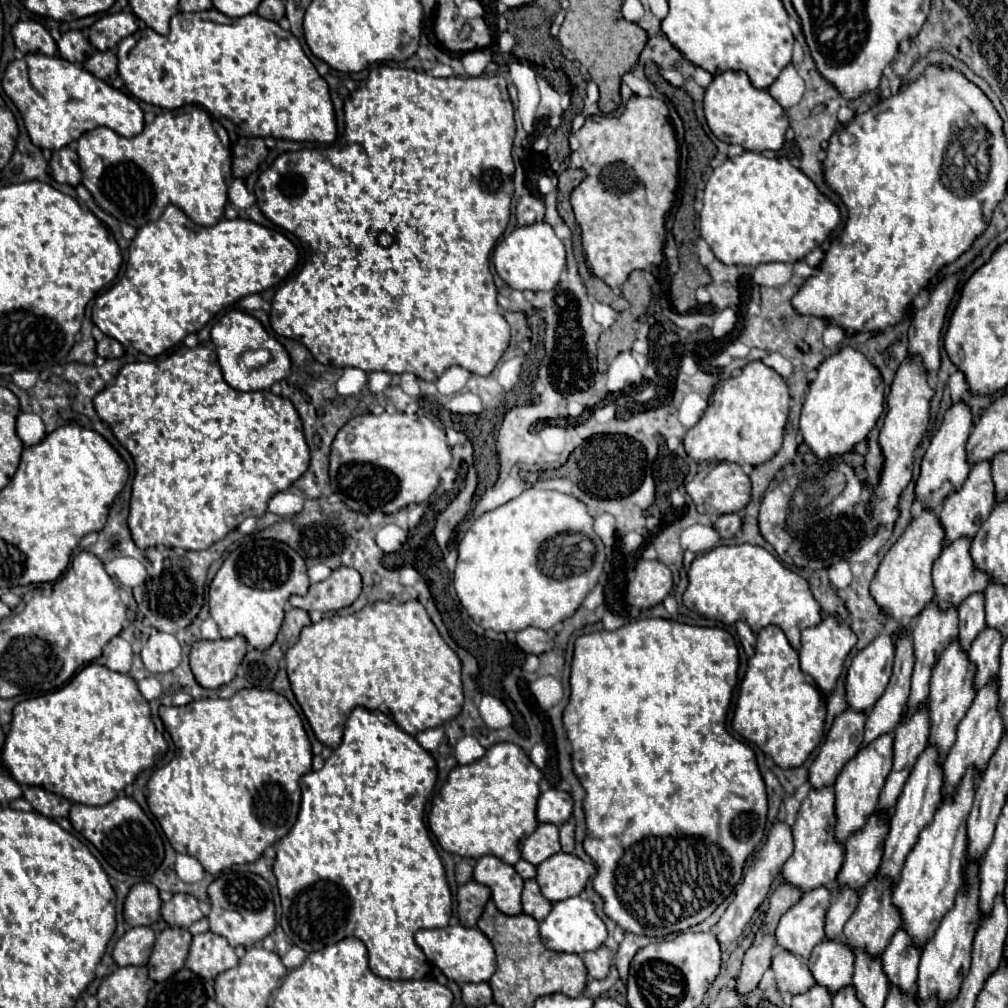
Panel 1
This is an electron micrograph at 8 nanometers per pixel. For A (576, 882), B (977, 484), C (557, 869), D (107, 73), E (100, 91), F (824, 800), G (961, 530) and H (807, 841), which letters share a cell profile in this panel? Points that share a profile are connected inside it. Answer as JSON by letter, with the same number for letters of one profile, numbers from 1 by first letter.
{"A":1,"B":2,"C":1,"D":3,"E":4,"F":5,"G":2,"H":5}

